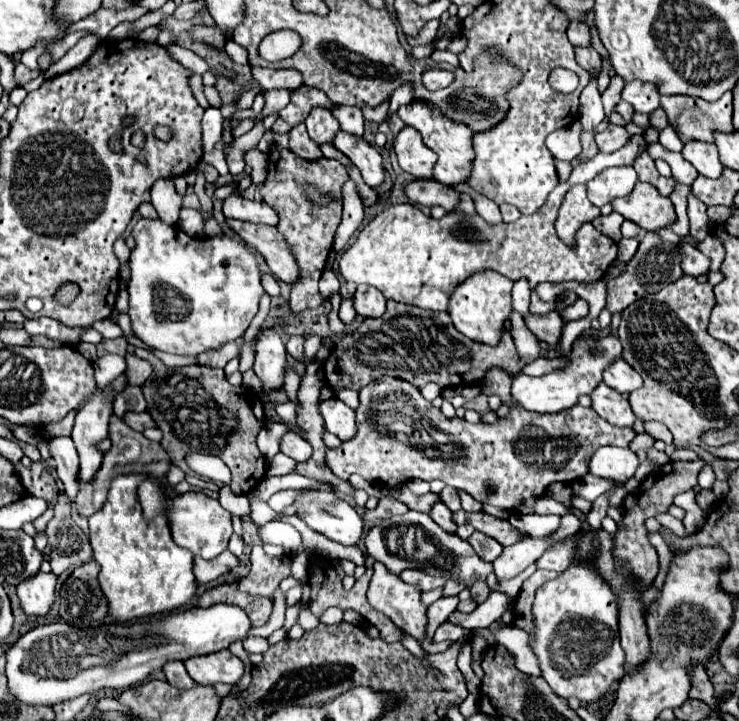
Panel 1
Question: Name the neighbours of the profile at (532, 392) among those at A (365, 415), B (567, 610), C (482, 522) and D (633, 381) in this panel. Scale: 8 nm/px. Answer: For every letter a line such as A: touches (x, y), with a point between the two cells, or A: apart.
A: touches (541, 412)
B: apart
C: apart
D: touches (609, 367)

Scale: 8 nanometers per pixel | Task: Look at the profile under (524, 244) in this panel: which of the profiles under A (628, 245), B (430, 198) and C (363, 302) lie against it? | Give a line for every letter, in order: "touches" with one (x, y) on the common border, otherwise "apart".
A: touches (617, 250)
B: touches (413, 203)
C: touches (376, 288)

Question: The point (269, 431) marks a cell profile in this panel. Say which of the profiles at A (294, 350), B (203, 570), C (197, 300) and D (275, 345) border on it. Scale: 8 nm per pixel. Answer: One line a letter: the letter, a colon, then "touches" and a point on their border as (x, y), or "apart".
A: apart
B: apart
C: apart
D: apart

